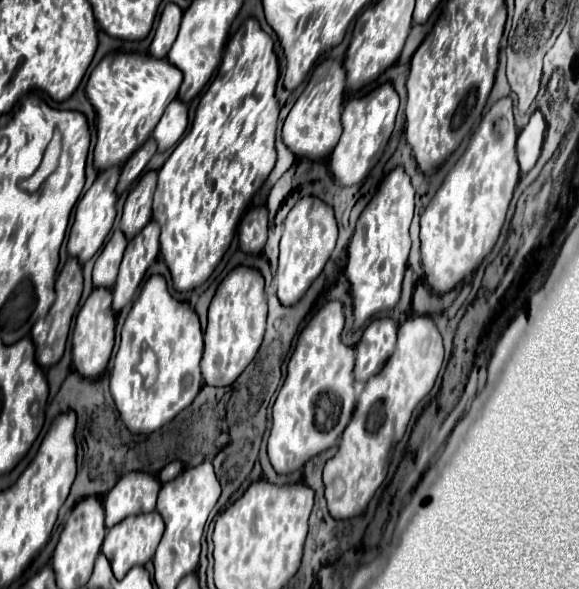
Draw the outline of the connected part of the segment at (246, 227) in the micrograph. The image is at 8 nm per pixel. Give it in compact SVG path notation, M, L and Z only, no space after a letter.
M266 207L250 209L238 229L240 237L240 249L250 255L260 255L266 239L268 239L268 211Z

